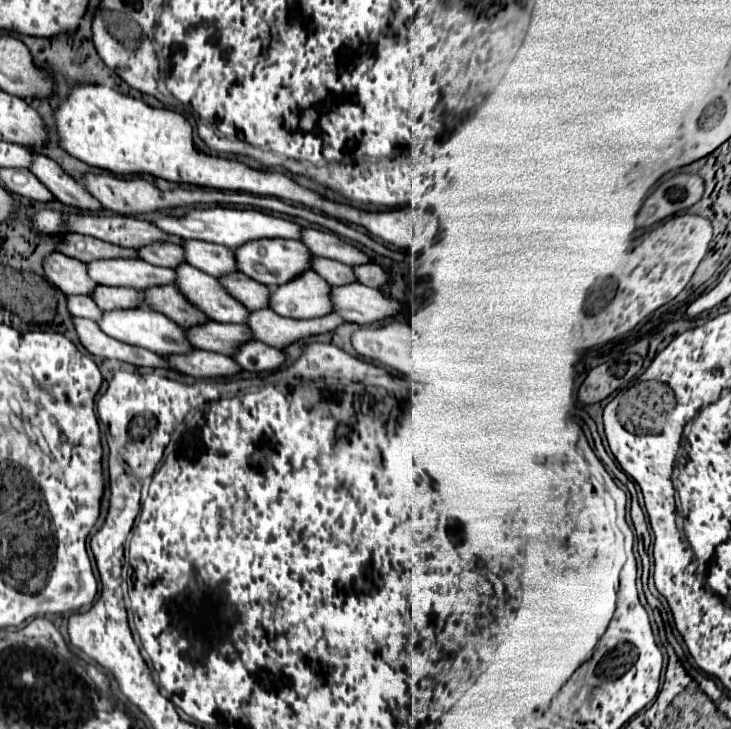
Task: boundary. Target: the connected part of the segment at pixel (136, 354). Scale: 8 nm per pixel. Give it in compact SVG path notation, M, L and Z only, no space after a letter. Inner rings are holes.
M72 318L72 324L74 324L74 330L76 330L82 346L94 356L116 358L116 360L122 360L122 362L128 362L128 364L134 364L134 366L168 368L158 354L144 350L140 346L130 346L130 344L124 344L120 340L106 336L102 330L98 330L94 320Z

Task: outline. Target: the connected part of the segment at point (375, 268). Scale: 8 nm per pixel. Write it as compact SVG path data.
M362 264L362 266L352 266L354 270L354 278L356 282L370 286L370 288L378 288L382 286L382 282L388 282L388 274L384 272L382 266L378 264Z

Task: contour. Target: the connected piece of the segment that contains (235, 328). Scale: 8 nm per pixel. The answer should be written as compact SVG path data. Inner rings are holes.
M200 322L198 326L186 328L188 342L194 348L214 350L222 354L232 354L234 346L246 342L246 330L242 330L242 324L222 324L222 322Z

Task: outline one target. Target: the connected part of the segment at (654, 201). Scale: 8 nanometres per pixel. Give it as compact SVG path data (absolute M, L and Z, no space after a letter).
M674 174L668 180L660 182L658 188L642 204L636 224L648 228L668 216L674 216L702 198L704 180L698 174Z

